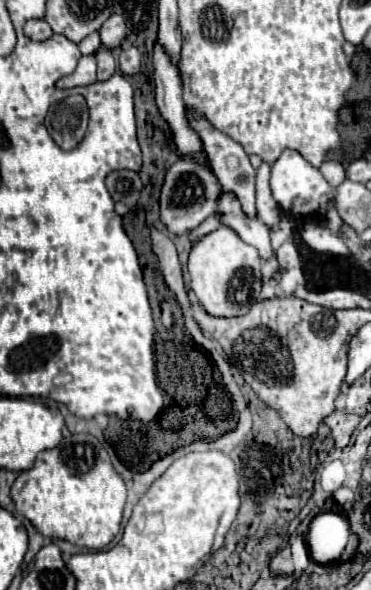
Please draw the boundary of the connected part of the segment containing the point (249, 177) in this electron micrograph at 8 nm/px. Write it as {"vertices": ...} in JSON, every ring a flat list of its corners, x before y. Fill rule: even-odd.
{"vertices":[[187,113,191,125,195,131,199,131,201,139,203,139,203,145,205,145,205,153,207,153,207,159,209,159,209,167,211,171,215,173,215,177,219,179,221,187,225,193,235,193,237,199,241,201,243,205,243,211,249,215,249,217,255,217,257,211,255,211,255,169,251,167,249,163,249,157,247,153,243,151,243,147,239,143,235,143,231,137,223,135,221,131,217,131,213,125,209,125,203,117,195,117,191,113]]}

